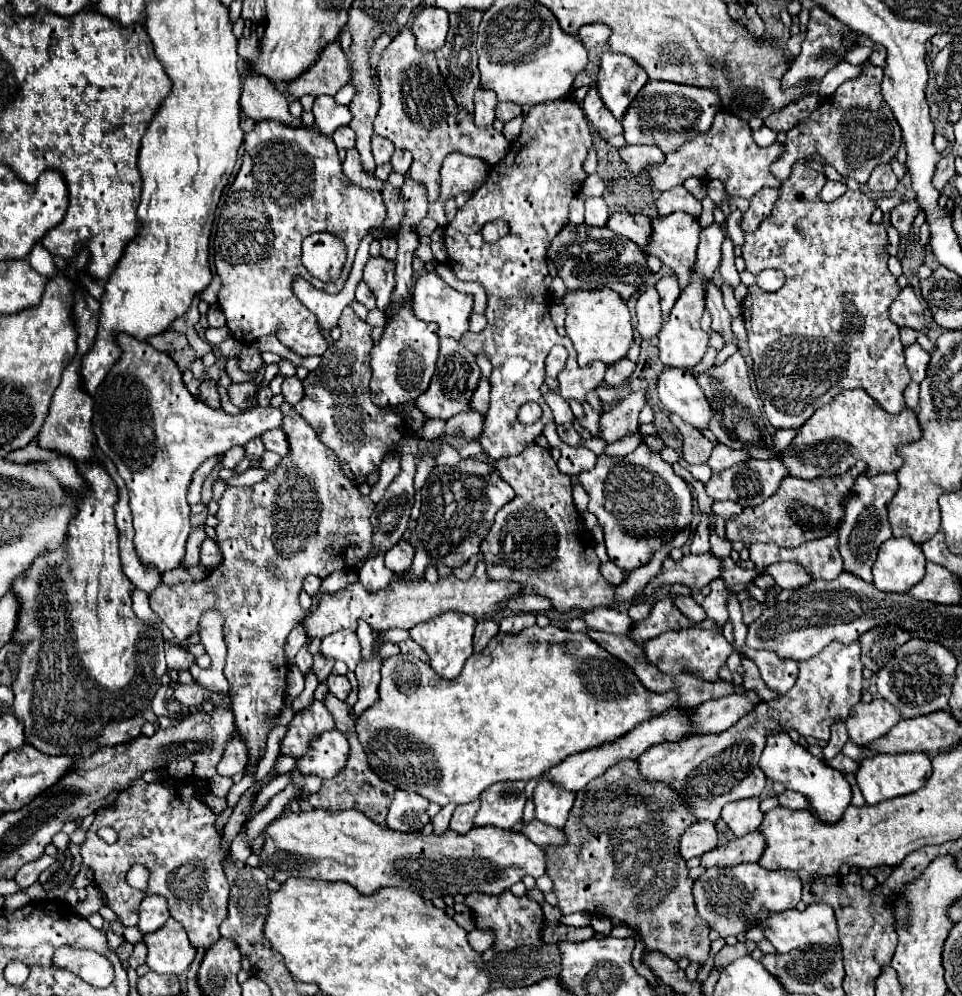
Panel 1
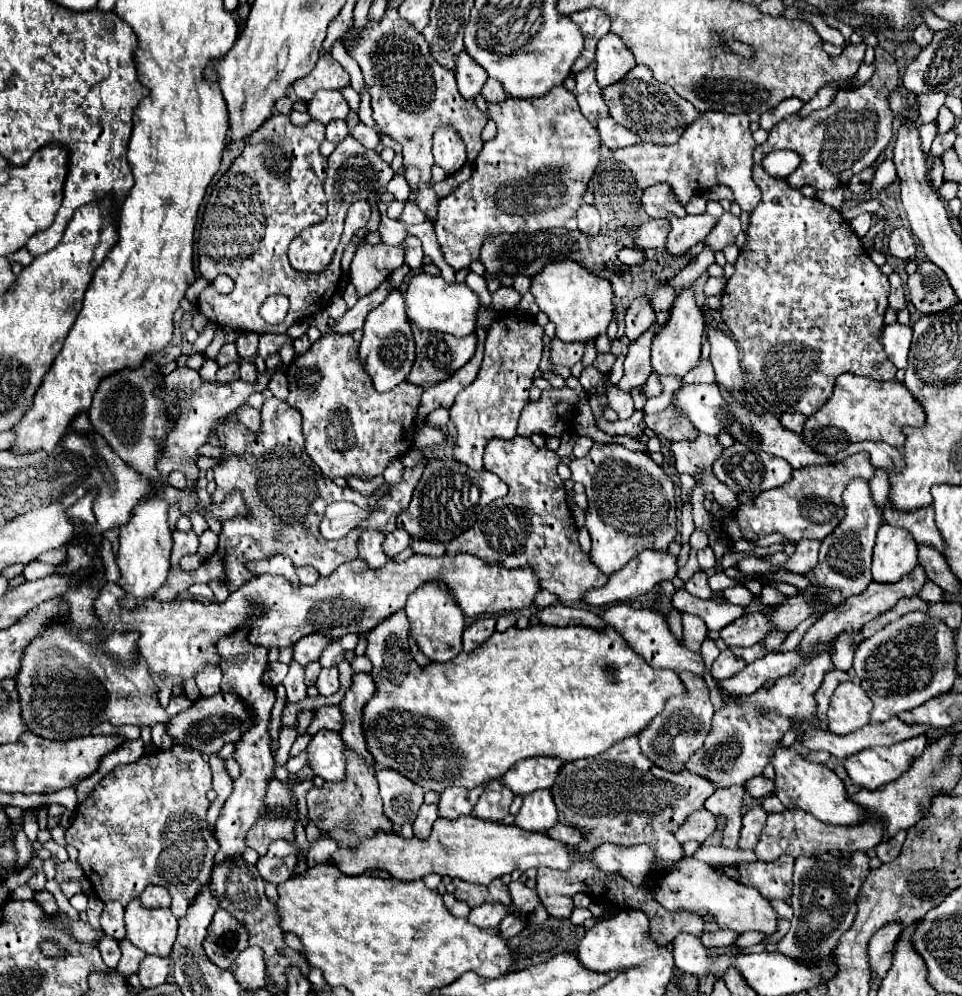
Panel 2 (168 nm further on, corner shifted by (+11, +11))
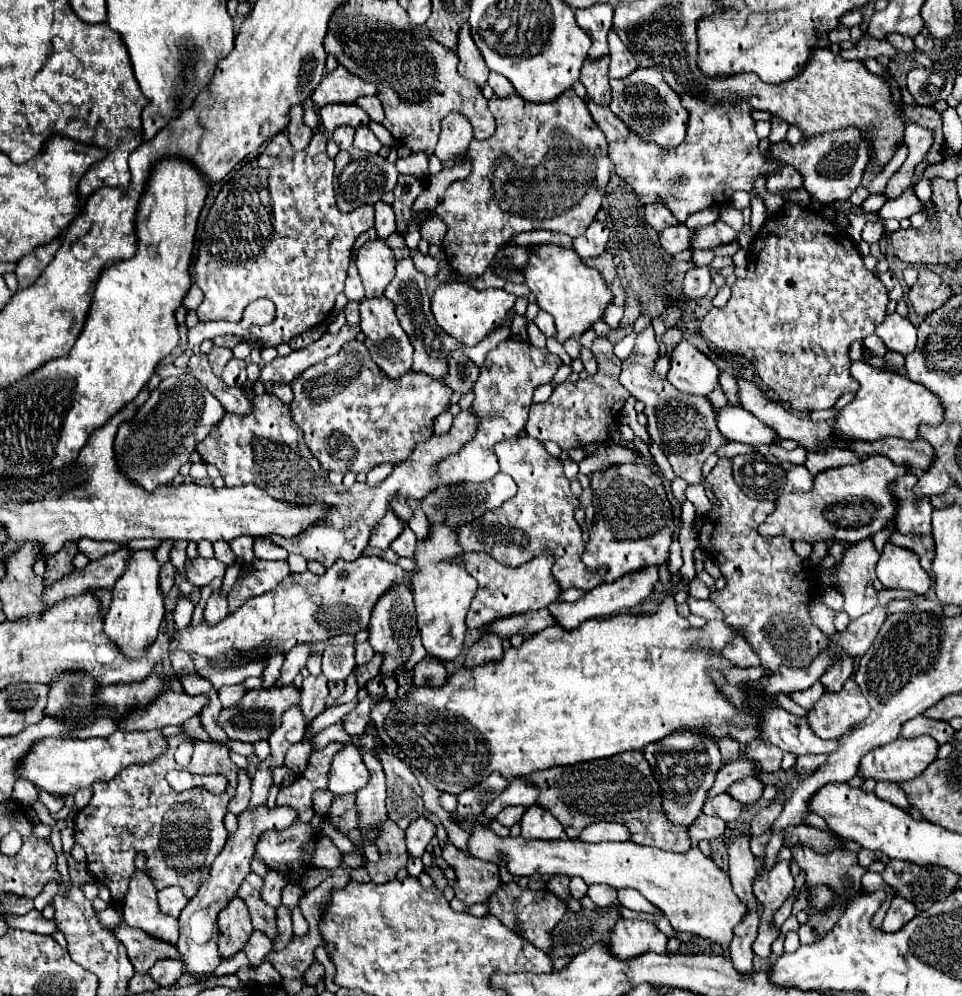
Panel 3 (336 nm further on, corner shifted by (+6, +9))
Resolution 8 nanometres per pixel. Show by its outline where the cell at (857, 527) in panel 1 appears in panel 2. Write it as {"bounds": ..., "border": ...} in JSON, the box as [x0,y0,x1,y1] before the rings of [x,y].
{"bounds":[808,479,882,599],"border":[[[852,479],[848,483],[842,499],[846,503],[846,517],[836,527],[836,531],[822,541],[818,565],[808,575],[808,579],[814,585],[820,585],[820,587],[840,589],[844,599],[848,599],[852,595],[862,593],[872,583],[872,573],[870,573],[872,549],[874,549],[876,531],[882,525],[882,515],[874,507],[874,501],[870,497],[868,481],[864,481],[864,479]]]}

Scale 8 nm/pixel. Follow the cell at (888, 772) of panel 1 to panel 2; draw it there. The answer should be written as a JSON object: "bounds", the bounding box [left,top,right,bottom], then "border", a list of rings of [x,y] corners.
{"bounds":[844,735,928,789],"border":[[[926,735],[912,737],[892,747],[870,747],[844,761],[848,777],[854,785],[864,789],[878,789],[892,783],[912,767],[928,745]]]}

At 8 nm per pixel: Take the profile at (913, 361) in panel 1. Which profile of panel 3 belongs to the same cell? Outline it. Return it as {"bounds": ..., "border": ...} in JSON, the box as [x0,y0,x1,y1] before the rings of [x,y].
{"bounds":[875,313,917,357],"border":[[[899,313],[887,315],[885,321],[875,329],[875,335],[883,339],[889,351],[901,353],[903,357],[909,355],[917,343],[917,329],[911,325],[909,319],[901,317]]]}

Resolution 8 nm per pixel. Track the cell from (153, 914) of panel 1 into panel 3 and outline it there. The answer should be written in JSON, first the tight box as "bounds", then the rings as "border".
{"bounds":[157,887,187,917],"border":[[[165,887],[165,889],[161,889],[157,893],[157,899],[159,899],[159,909],[165,915],[171,915],[171,917],[179,917],[181,909],[187,905],[185,895],[177,887]]]}

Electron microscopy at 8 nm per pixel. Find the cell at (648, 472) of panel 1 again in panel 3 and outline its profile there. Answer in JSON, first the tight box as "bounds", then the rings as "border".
{"bounds":[583,463,675,581],"border":[[[645,463],[613,465],[589,475],[595,519],[585,545],[583,563],[589,569],[607,569],[605,581],[617,581],[625,573],[647,565],[663,565],[669,557],[675,521],[661,477]]]}

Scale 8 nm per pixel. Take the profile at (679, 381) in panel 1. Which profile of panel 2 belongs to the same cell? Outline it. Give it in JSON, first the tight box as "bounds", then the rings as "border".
{"bounds":[674,385,736,435],"border":[[[682,385],[676,393],[674,399],[676,407],[680,413],[688,415],[688,419],[696,425],[698,431],[706,433],[706,435],[720,435],[726,431],[728,425],[732,425],[732,421],[736,419],[730,405],[726,403],[726,399],[722,397],[720,389],[716,385]]]}

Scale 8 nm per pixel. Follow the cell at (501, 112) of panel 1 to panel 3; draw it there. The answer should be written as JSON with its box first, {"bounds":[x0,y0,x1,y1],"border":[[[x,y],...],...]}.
{"bounds":[487,73,515,97],"border":[[[491,73],[487,83],[489,83],[489,87],[493,89],[493,93],[495,93],[497,97],[509,97],[509,95],[513,95],[513,93],[515,93],[513,85],[511,85],[511,83],[509,83],[509,79],[505,79],[503,75]]]}

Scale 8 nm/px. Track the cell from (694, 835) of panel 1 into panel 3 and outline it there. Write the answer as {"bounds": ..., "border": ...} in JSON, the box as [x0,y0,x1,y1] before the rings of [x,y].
{"bounds":[689,813,725,843],"border":[[[701,813],[689,827],[689,837],[693,843],[699,843],[701,839],[713,841],[723,833],[725,833],[725,821],[721,821],[719,817],[709,817],[705,813]]]}

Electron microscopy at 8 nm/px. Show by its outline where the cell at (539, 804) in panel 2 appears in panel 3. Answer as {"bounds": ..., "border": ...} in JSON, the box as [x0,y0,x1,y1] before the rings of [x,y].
{"bounds":[521,805,563,839],"border":[[[531,805],[521,819],[521,835],[525,839],[563,839],[563,825],[543,807]]]}

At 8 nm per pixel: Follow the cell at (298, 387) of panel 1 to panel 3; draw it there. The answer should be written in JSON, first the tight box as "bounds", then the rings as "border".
{"bounds":[273,383,293,403],"border":[[[275,383],[273,385],[273,395],[275,397],[279,397],[283,403],[291,403],[293,401],[293,391],[291,391],[291,387],[289,385],[285,385],[285,383]]]}

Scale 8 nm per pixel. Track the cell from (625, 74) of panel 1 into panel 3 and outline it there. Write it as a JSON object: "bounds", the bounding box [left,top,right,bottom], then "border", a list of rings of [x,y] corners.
{"bounds":[609,31,637,79],"border":[[[615,31],[609,33],[609,77],[611,79],[623,79],[629,73],[633,73],[633,69],[637,69],[637,61],[633,57],[633,53],[621,43],[621,39],[617,37]]]}

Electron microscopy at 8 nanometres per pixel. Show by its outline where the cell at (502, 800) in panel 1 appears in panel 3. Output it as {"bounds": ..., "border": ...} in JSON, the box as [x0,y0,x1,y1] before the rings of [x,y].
{"bounds":[497,807,525,827],"border":[[[505,807],[499,815],[497,815],[497,823],[501,823],[501,825],[505,825],[505,827],[511,827],[511,825],[515,825],[521,817],[523,817],[523,813],[525,813],[525,809],[521,809],[521,807]]]}

